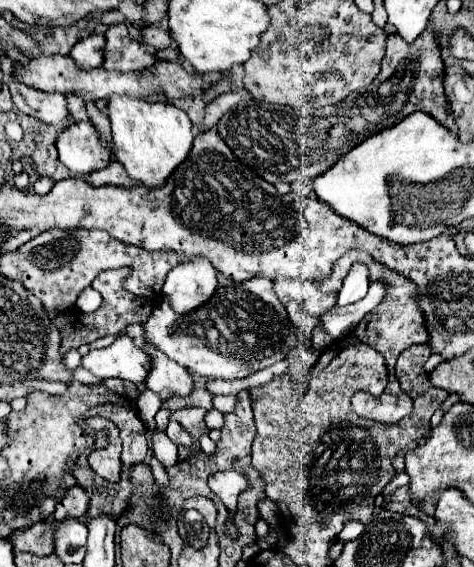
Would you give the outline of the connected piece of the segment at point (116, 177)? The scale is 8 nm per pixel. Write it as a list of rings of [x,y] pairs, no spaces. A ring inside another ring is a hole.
[[[113,162],[111,166],[107,166],[105,170],[99,170],[99,172],[93,172],[89,174],[89,178],[85,178],[91,186],[99,186],[99,184],[115,184],[115,186],[125,186],[125,188],[131,188],[131,186],[139,186],[135,184],[135,180],[131,180],[125,172],[125,168],[119,164],[119,162]]]

